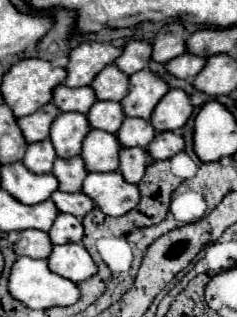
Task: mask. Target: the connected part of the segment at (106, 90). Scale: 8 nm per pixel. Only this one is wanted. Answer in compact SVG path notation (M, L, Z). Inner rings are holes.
M110 64L102 72L98 72L98 76L94 78L94 82L90 86L94 88L98 100L120 102L130 88L130 80L116 64Z

